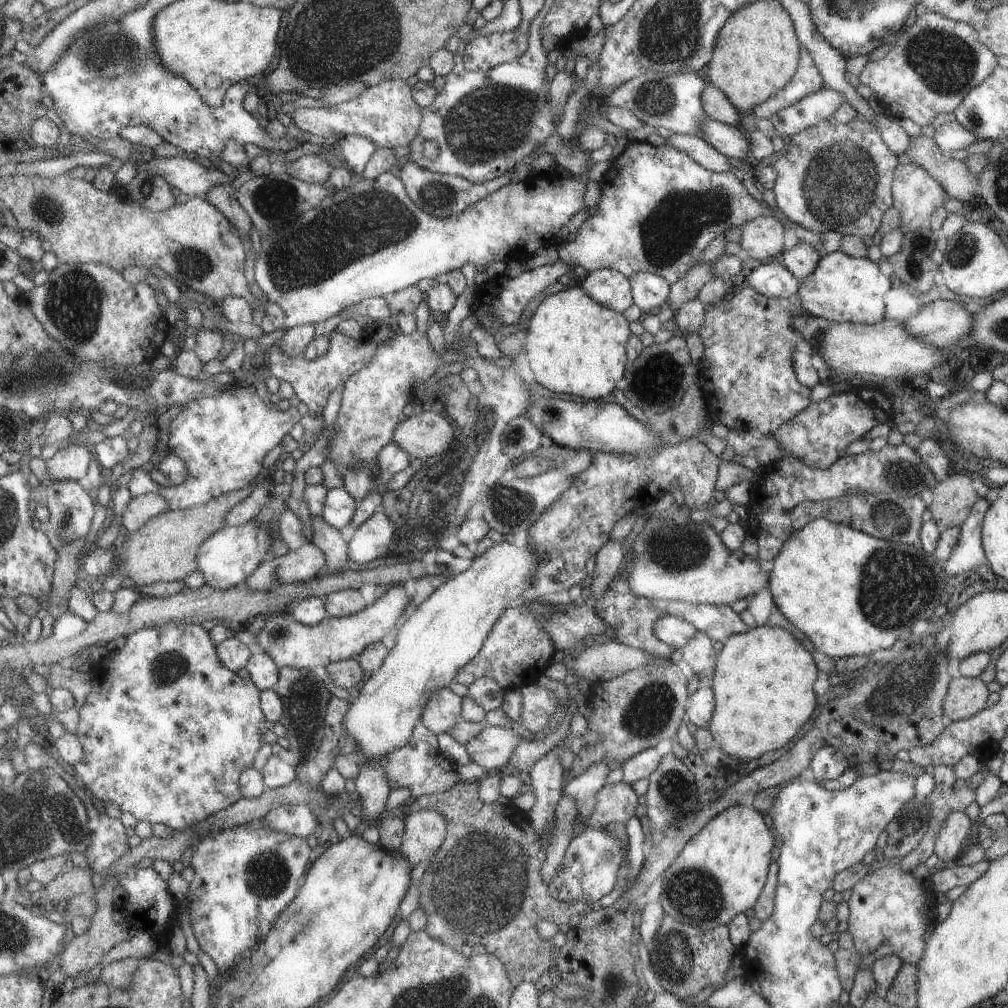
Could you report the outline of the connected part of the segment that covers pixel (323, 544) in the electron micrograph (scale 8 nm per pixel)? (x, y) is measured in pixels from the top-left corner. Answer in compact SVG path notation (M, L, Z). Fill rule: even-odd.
M311 514L315 535L313 542L316 543L327 556L327 566L334 570L346 569L346 562L350 559L349 543L344 534L335 526L332 526L323 516L314 517Z

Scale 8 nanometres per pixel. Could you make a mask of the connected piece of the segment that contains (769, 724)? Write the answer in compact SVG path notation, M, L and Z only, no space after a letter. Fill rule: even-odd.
M768 624L757 625L756 628L749 628L746 632L733 634L726 639L717 656L712 678L715 711L707 728L713 736L713 744L727 755L743 761L754 760L788 744L818 707L817 695L812 688L818 679L818 667L813 656L790 631Z

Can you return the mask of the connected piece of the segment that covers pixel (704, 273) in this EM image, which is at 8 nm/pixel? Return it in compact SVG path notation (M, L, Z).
M708 261L694 265L681 279L670 285L666 304L673 310L675 315L681 305L696 299L699 288L702 288L704 283L714 277L711 267L715 262Z

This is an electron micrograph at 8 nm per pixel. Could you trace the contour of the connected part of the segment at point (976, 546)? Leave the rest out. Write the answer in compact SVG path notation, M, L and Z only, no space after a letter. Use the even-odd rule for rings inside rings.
M979 498L971 508L968 518L959 526L959 539L953 553L944 561L944 574L954 576L986 563L981 530L982 521L991 503Z

